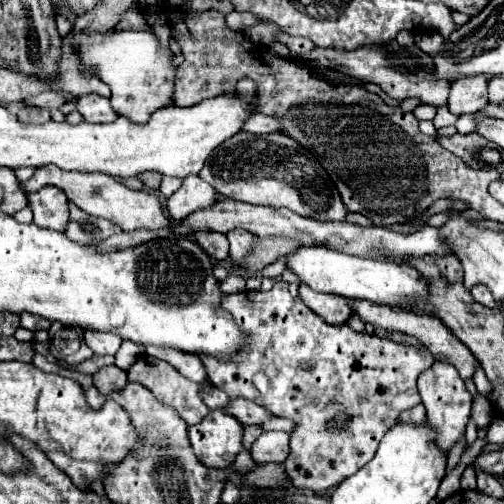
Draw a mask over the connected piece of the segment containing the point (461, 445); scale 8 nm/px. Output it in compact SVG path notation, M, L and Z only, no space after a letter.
M463 436L456 444L455 446L450 450L448 457L447 457L447 467L446 467L446 473L451 472L454 467L458 464L460 461L460 458L465 450L466 446L466 438Z

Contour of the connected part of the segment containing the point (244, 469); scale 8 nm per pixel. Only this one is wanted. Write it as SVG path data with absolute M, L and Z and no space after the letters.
M242 451L242 453L236 457L234 467L236 467L240 473L248 473L250 469L254 469L254 461L252 461L250 453L248 453L248 451Z

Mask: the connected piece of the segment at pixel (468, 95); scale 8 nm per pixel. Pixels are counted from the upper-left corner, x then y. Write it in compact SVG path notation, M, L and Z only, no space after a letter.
M464 77L452 81L448 95L448 109L454 115L478 113L488 105L488 77Z

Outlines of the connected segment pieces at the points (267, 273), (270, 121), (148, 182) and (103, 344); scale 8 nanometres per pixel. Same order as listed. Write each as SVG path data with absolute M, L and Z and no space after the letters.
M280 257L276 263L272 263L272 265L268 265L266 269L262 269L262 277L280 277L282 275L282 271L286 269L286 257Z
M256 113L254 119L246 121L244 131L250 131L250 133L274 133L274 131L282 131L282 123L272 115Z
M144 171L142 175L138 175L138 179L140 179L148 189L158 189L158 187L160 187L160 181L162 181L162 175L158 175L156 171Z
M84 331L84 343L98 355L116 355L122 339L110 331Z

